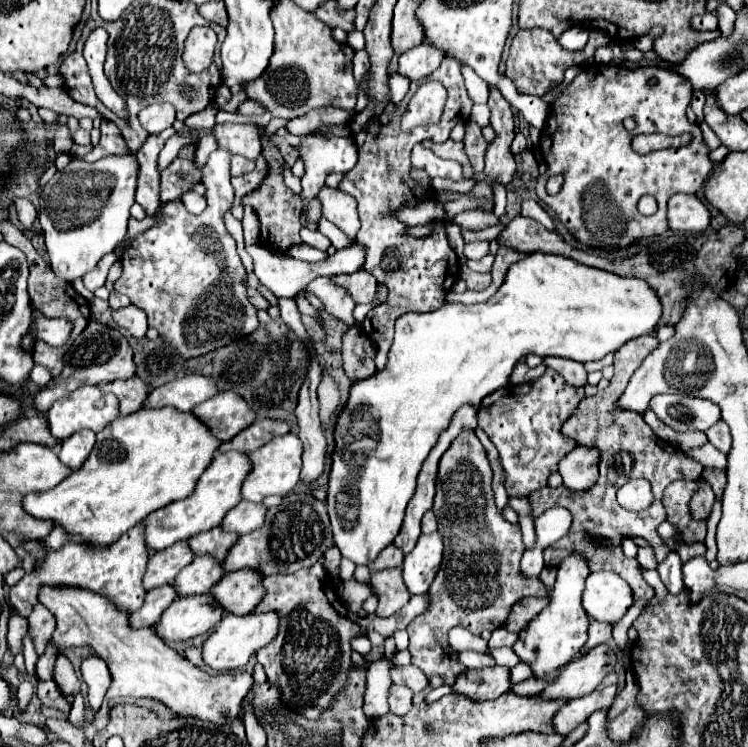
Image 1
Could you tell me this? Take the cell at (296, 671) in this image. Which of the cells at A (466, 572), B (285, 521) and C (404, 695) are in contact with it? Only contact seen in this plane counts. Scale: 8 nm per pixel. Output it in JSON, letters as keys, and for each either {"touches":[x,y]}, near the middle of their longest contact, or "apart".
{"A":{"touches":[421,612]},"B":{"touches":[290,573]},"C":"apart"}

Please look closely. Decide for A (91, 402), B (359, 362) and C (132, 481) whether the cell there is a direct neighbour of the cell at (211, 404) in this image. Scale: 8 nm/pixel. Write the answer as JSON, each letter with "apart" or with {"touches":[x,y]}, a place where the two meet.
{"A":"apart","B":"apart","C":{"touches":[206,426]}}

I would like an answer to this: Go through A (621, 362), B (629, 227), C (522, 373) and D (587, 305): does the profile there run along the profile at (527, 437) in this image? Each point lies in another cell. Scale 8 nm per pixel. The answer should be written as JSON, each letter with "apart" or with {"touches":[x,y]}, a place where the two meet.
{"A":{"touches":[566,421]},"B":"apart","C":{"touches":[531,382]},"D":{"touches":[492,392]}}

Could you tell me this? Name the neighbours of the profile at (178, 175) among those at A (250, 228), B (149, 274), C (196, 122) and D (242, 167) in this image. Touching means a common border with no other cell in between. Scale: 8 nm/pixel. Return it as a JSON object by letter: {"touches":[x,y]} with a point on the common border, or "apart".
{"A":"apart","B":{"touches":[171,200]},"C":"apart","D":"apart"}

